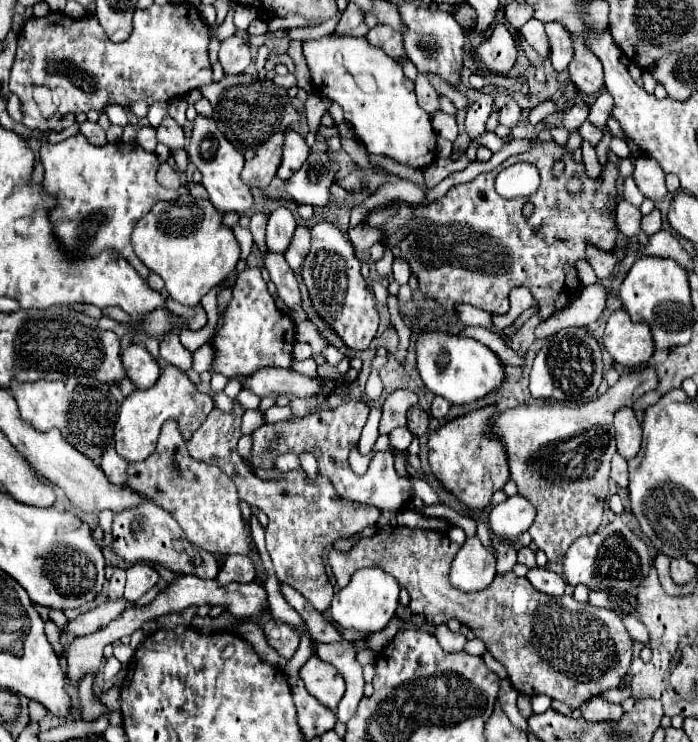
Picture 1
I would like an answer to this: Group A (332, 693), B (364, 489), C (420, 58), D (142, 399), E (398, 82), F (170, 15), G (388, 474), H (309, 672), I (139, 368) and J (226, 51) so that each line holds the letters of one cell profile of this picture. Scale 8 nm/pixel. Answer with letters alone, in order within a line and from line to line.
A H
B G
C
D
E
F
I
J

